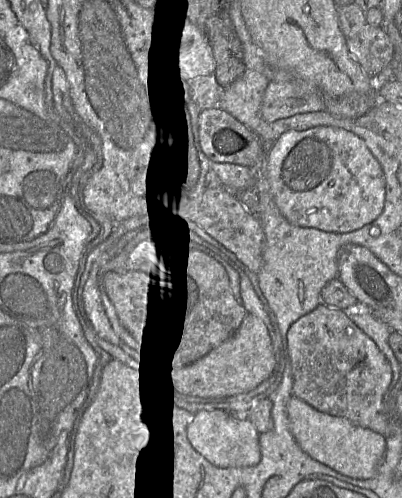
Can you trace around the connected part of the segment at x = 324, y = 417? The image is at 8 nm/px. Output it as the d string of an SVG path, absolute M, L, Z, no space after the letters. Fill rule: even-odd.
M295 395L287 403L287 415L296 442L313 459L350 478L369 479L376 475L386 452L384 436L344 417L321 412Z

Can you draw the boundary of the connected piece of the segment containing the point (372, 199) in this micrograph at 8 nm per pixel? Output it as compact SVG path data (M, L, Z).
M333 126L284 132L266 157L270 194L293 225L347 233L373 222L383 211L385 177L379 161L355 133Z

